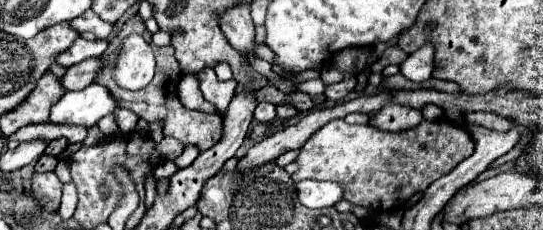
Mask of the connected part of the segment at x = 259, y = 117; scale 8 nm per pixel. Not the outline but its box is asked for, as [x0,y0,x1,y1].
[254,103,276,123]

